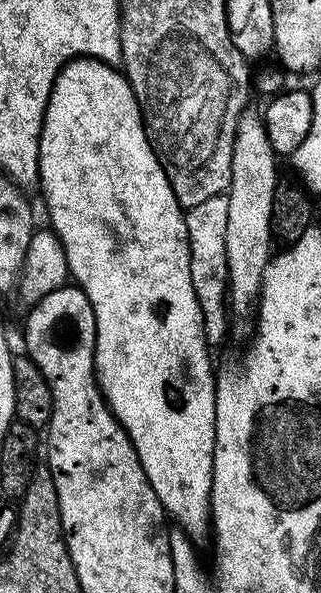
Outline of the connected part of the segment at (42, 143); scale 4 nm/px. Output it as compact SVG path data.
M78 57L66 63L62 71L57 72L57 80L53 82L53 92L43 117L41 140L39 141L39 188L45 194L45 207L49 210L48 226L60 237L65 246L70 276L76 286L91 301L91 309L95 313L95 369L97 384L105 394L105 402L113 416L121 422L121 428L129 434L129 440L135 445L135 453L143 465L143 473L147 473L147 481L151 481L151 489L155 489L155 497L159 497L161 506L170 520L173 519L178 528L190 537L208 536L211 531L211 508L209 494L213 484L213 454L215 453L215 401L217 400L217 384L215 370L209 364L211 348L205 342L203 329L203 313L201 303L197 299L195 287L191 279L191 253L189 252L186 212L179 205L171 185L167 181L165 167L158 159L156 150L145 132L143 109L135 97L133 87L128 79L116 66L100 63L98 59Z

